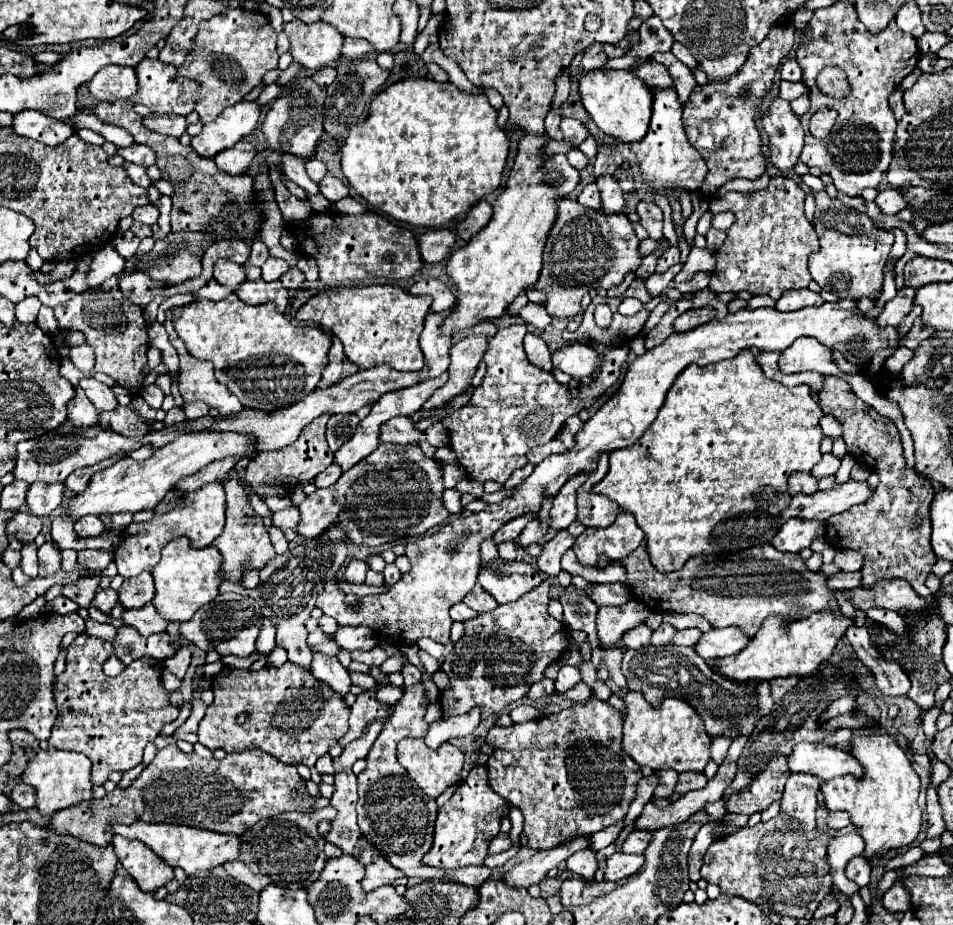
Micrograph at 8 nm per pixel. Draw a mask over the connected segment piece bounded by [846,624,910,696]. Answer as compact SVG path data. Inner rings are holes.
M850 626L846 630L846 636L852 646L856 646L858 660L870 670L874 678L874 686L884 696L904 696L910 690L910 678L900 666L900 662L888 662L876 654L874 644L870 642L868 628L866 626Z

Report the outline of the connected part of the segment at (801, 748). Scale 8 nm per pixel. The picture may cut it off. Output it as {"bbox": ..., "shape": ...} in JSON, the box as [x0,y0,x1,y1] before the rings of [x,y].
{"bbox":[788,742,862,780],"shape":[[[822,742],[796,744],[788,756],[788,768],[790,772],[812,772],[820,776],[820,780],[830,780],[844,774],[860,776],[862,772],[860,764],[856,764],[846,750]]]}

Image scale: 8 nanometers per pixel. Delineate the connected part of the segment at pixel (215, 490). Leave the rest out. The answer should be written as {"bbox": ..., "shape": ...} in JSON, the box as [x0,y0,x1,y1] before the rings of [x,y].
{"bbox":[114,482,226,578],"shape":[[[214,482],[214,484],[206,484],[204,488],[200,488],[198,492],[188,494],[182,504],[178,508],[174,508],[168,514],[162,516],[154,516],[148,522],[142,524],[130,524],[126,528],[126,536],[136,536],[136,546],[118,546],[114,552],[114,560],[118,566],[118,574],[122,578],[132,578],[138,576],[140,572],[150,572],[154,564],[158,564],[160,560],[160,550],[178,536],[188,536],[192,546],[196,548],[204,548],[210,546],[224,528],[224,510],[226,510],[226,494],[224,494],[224,486]]]}

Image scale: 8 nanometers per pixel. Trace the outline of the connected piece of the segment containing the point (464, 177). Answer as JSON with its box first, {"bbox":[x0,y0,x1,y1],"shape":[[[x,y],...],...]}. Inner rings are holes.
{"bbox":[342,78,508,228],"shape":[[[402,78],[398,82],[394,82],[392,86],[388,86],[386,90],[382,90],[380,94],[376,94],[376,98],[370,102],[370,112],[368,118],[364,122],[358,122],[344,146],[342,146],[342,172],[346,176],[346,180],[354,186],[354,190],[376,210],[382,210],[384,214],[392,216],[394,220],[406,222],[410,226],[424,226],[424,228],[440,228],[444,224],[448,224],[450,220],[458,218],[460,214],[468,212],[478,200],[482,200],[486,194],[490,194],[492,190],[496,190],[500,186],[500,176],[502,170],[506,166],[506,156],[508,156],[508,138],[506,132],[496,124],[496,116],[498,112],[490,106],[486,96],[472,96],[472,94],[464,94],[460,92],[452,82],[434,82],[434,80],[426,80],[426,78]]]}

